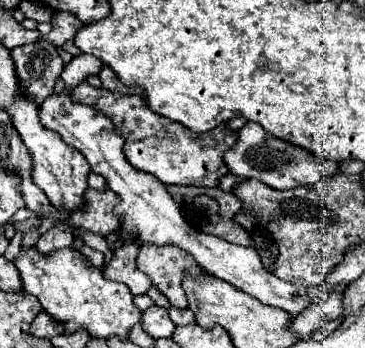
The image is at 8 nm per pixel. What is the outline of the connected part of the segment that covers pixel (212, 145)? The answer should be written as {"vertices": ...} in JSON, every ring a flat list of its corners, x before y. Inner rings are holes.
{"vertices":[[80,83,76,89,74,89,74,101,78,103,86,103,86,105,96,105,98,111,106,113,112,121,114,121,114,127,116,131,126,139,126,145,124,145,124,155,126,159,136,167,136,169,142,169,154,177,158,177,162,183,166,185,194,185,194,187,218,187,220,179,224,175,230,173,230,169,226,169,226,163,222,159,222,155,226,153,226,149,230,149,236,141,236,131,232,131,226,123,222,123,220,127,216,127,214,131,210,133,194,133,190,129,186,129,182,123,174,123,170,121,168,117,162,117,158,113,154,113,142,97,138,95,118,95,118,93,110,93,106,89,94,89,92,85,88,83]]}

